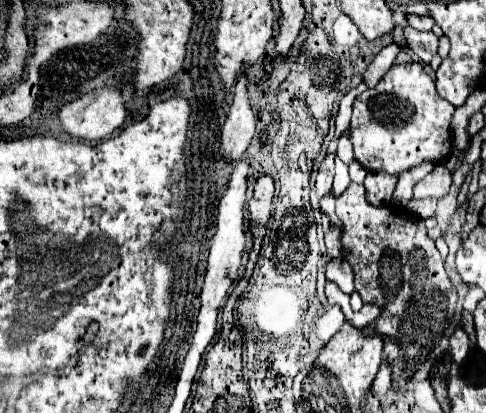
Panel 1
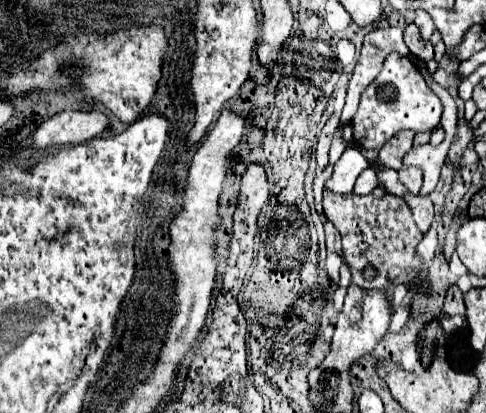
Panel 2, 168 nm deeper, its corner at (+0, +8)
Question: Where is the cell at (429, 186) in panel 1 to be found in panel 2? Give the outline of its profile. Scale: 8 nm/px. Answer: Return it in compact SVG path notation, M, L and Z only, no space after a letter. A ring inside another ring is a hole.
M403 166L399 170L399 180L413 192L417 194L421 184L423 184L423 170L417 168L417 166Z

